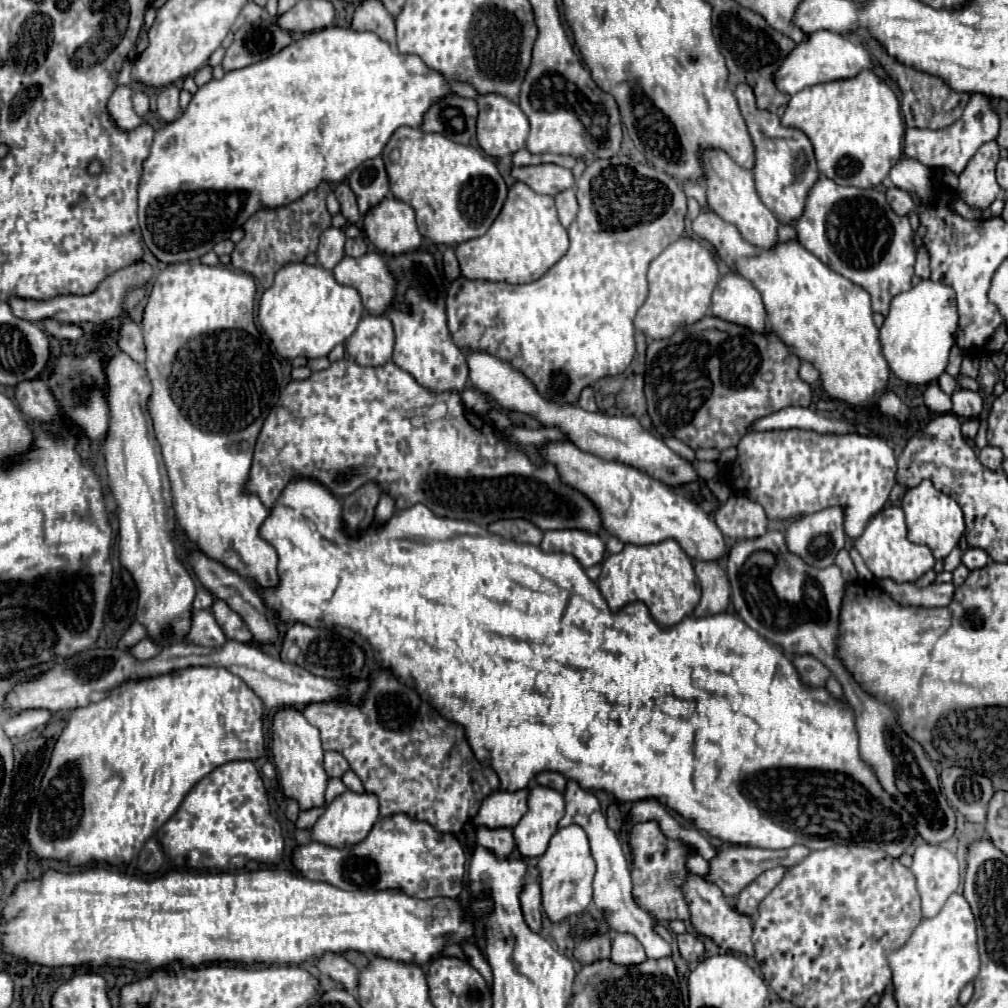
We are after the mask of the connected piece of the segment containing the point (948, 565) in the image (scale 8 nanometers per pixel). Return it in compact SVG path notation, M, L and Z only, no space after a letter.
M957 547L957 549L955 549L953 553L949 553L943 561L937 561L935 569L937 569L937 573L941 573L941 571L953 571L959 563L961 563L961 551L959 551L959 547Z

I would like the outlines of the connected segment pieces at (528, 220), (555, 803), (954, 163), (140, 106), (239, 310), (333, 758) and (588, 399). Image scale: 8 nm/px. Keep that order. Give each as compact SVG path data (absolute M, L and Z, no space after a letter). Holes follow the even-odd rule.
M515 183L489 231L483 237L459 243L455 247L455 255L461 275L467 279L533 283L565 255L567 247L569 237L557 219L553 197L539 195L525 183Z
M533 785L527 807L527 813L513 829L515 845L523 857L541 857L557 831L559 819L565 815L565 799L551 787Z
M975 93L969 101L969 105L963 111L963 117L955 121L953 125L931 131L931 129L907 129L905 131L905 155L909 159L917 159L919 163L925 163L927 167L945 167L951 169L955 175L959 175L967 161L975 155L975 151L987 143L993 141L999 133L999 117L989 105L989 97ZM933 137L933 139L931 139Z
M137 91L133 95L133 109L139 113L139 115L145 115L149 111L149 97L141 91Z
M199 261L167 265L151 287L141 327L147 347L145 369L153 383L149 415L169 473L177 523L199 551L225 563L253 585L271 589L279 583L277 551L259 535L269 511L257 495L245 495L243 485L251 469L259 429L279 397L283 377L281 365L255 327L255 291L255 279L249 273L223 265L209 267Z
M327 751L325 753L325 771L329 777L341 777L349 769L345 757L337 751Z
M587 387L587 389L581 393L581 397L579 397L579 407L583 407L585 411L599 411L597 405L595 405L595 401L593 401L593 389L591 389L591 387Z

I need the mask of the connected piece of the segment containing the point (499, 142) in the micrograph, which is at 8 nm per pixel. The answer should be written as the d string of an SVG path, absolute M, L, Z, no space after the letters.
M465 83L451 85L451 89L457 91L459 95L471 95L471 99L477 101L477 105L479 105L477 141L487 155L505 157L505 155L513 155L513 153L517 153L519 149L525 147L525 141L529 137L529 119L525 119L525 113L521 111L519 105L515 105L513 101L509 101L503 95L497 95L497 93L487 93L487 95L477 93L473 87L469 87Z

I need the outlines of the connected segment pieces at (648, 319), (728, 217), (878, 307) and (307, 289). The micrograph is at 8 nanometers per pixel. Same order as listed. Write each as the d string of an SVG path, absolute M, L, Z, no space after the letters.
M681 237L671 243L647 271L649 295L635 315L635 327L649 339L667 339L681 327L703 319L711 307L711 295L719 283L719 269L713 255L691 237Z
M705 151L703 155L703 165L707 169L707 177L705 177L705 187L707 187L707 201L713 213L717 213L721 219L725 219L727 223L735 225L737 231L741 233L741 237L745 241L749 241L751 245L759 245L763 249L771 249L779 243L779 235L777 235L777 227L779 221L775 219L775 215L765 207L765 203L761 203L759 193L755 189L755 181L753 175L739 167L727 153L723 151Z
M819 179L807 197L805 213L795 229L799 243L807 251L871 295L873 311L887 315L891 299L911 289L915 247L911 243L909 219L895 215L887 207L883 193L841 187L831 179Z
M289 263L275 275L275 283L259 301L259 323L277 353L285 359L327 357L335 345L353 335L365 315L365 305L353 287L339 285L321 265Z

